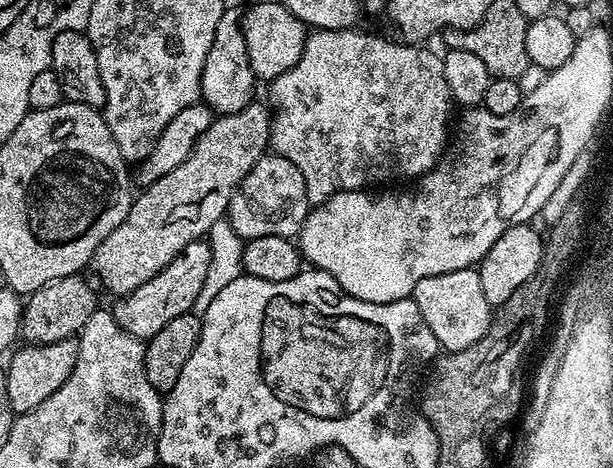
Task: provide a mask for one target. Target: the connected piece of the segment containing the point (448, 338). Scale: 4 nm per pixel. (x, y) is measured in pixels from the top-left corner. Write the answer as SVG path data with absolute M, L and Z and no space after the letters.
M476 267L451 270L447 274L431 274L418 282L411 298L415 306L419 306L423 322L431 326L431 334L435 334L438 345L445 352L463 350L487 334L491 305L487 302L487 294L483 294L481 273Z

